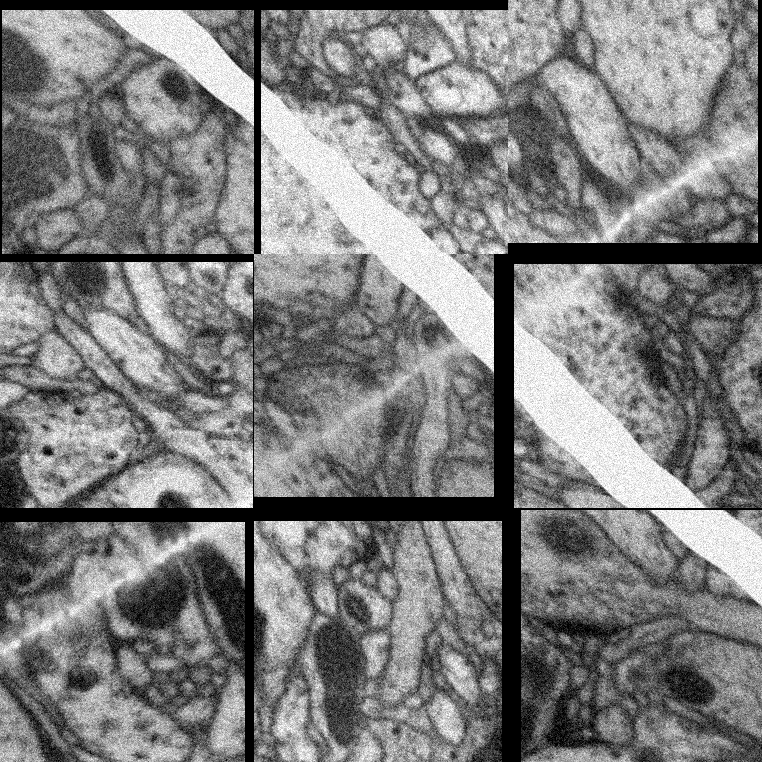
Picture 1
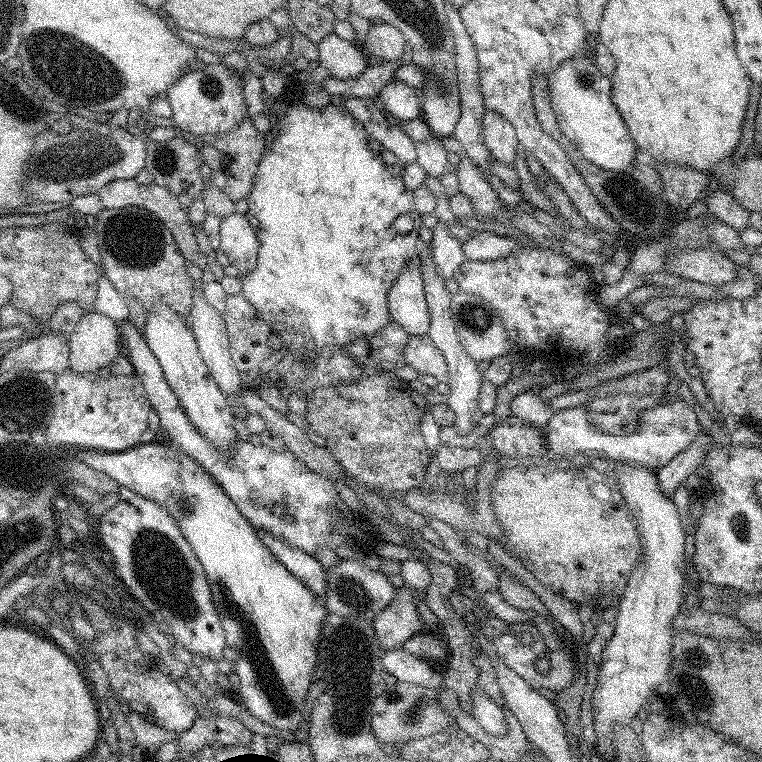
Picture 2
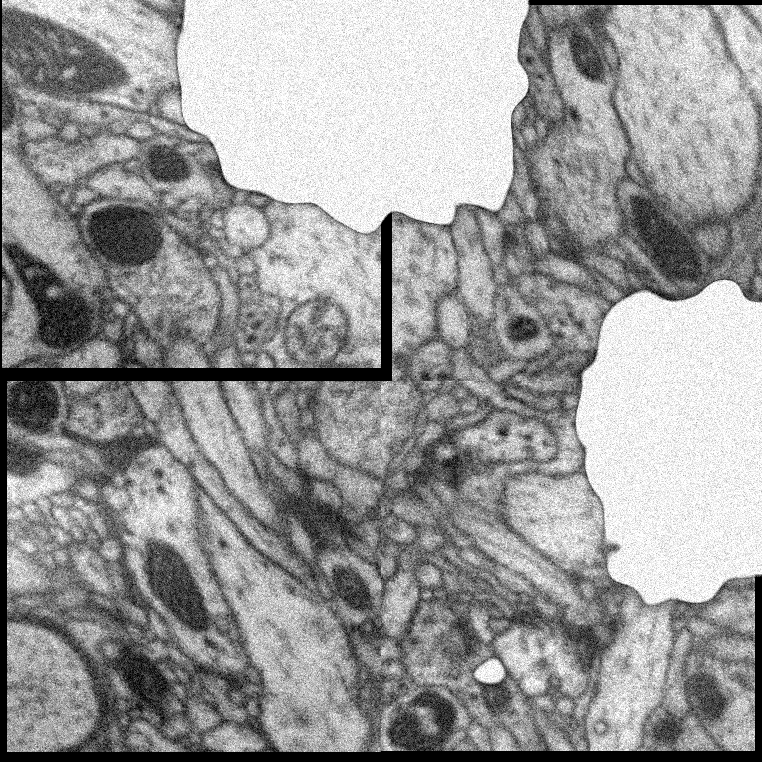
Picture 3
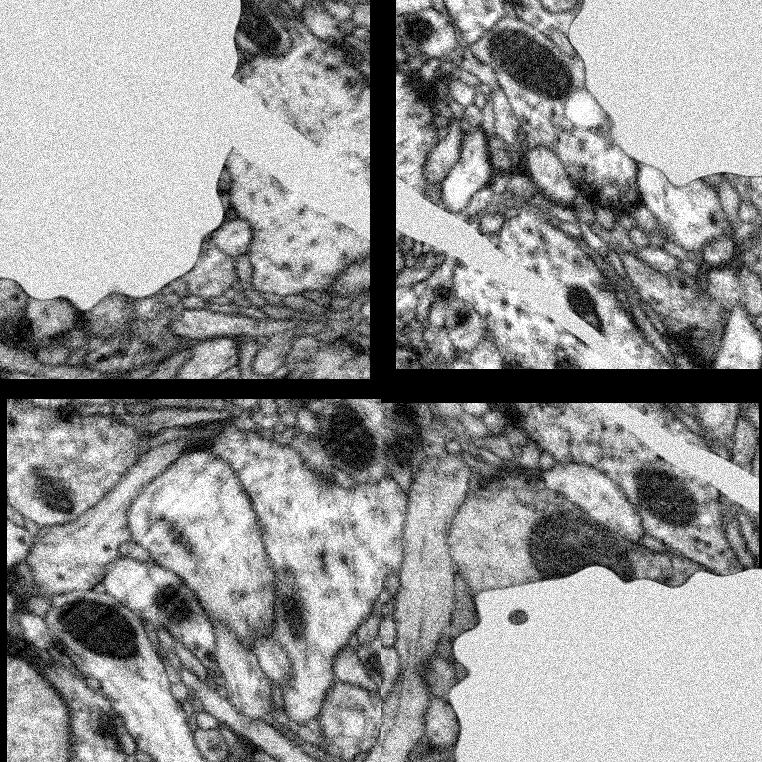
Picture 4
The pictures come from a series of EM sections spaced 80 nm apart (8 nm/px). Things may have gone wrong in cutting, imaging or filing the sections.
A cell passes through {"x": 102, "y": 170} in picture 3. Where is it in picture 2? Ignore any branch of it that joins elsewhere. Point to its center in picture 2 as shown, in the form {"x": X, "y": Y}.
{"x": 122, "y": 193}

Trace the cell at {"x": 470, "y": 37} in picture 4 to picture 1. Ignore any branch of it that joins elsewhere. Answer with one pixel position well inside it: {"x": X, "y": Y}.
{"x": 428, "y": 50}

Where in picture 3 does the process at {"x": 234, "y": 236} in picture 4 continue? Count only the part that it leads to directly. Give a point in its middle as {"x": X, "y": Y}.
{"x": 246, "y": 229}

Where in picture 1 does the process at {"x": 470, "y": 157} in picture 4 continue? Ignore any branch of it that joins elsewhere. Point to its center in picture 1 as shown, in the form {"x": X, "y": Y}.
{"x": 382, "y": 280}

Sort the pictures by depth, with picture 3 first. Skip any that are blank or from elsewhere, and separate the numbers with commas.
3, 2, 1, 4

